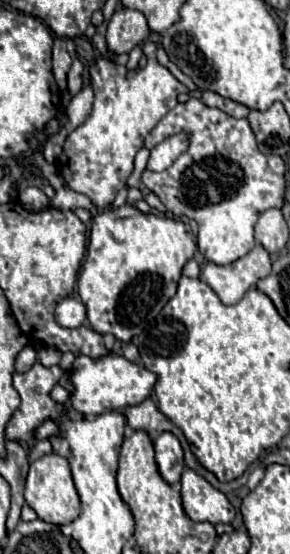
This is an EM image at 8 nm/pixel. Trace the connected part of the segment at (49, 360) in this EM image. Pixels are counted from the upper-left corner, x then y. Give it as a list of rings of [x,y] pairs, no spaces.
[[[44,348],[38,352],[38,362],[42,366],[56,366],[60,362],[62,354],[56,350],[56,348]]]

